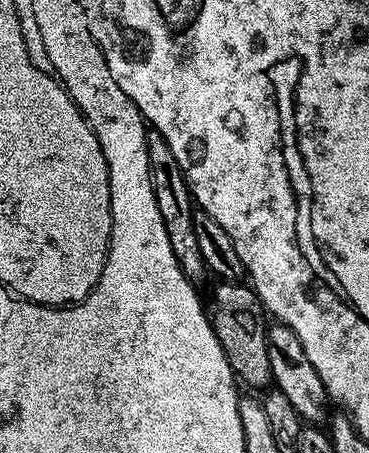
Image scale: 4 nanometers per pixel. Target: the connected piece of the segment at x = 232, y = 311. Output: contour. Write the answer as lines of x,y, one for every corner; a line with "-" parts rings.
218,282
215,285
210,300
208,296
208,315
235,377
250,387
247,389
269,389
272,384
272,362
268,360
268,324
262,321
264,309
260,298
246,282

